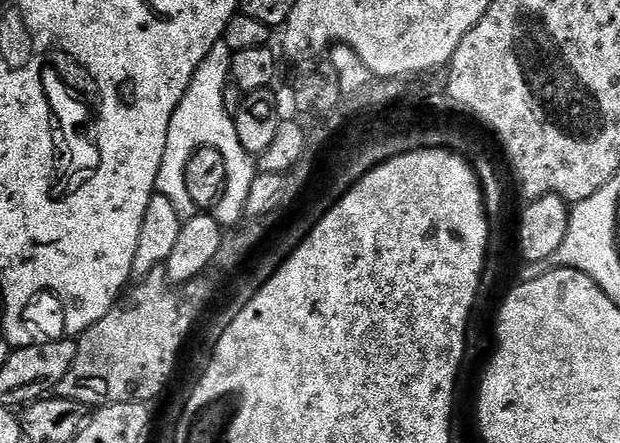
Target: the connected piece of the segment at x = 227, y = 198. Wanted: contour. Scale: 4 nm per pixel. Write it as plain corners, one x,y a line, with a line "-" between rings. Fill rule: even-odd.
224,41
216,43
203,57
203,65
195,69
195,77
191,77
191,85
187,85
187,93
183,93
183,101
179,101
179,109
171,117
171,125
167,129
167,149
163,153
163,165
159,165
156,194
167,197
171,205
181,214
182,220
190,219
198,214
195,201
187,194
185,170
187,161
191,161
191,153
201,147
219,149
223,153
223,161
227,161
227,183
225,185
224,202
233,203
233,211
238,217
245,215
247,193
251,193
251,185
259,174
258,164
254,156
239,145
239,133
234,116
225,104
225,90
231,85
233,73
233,53

